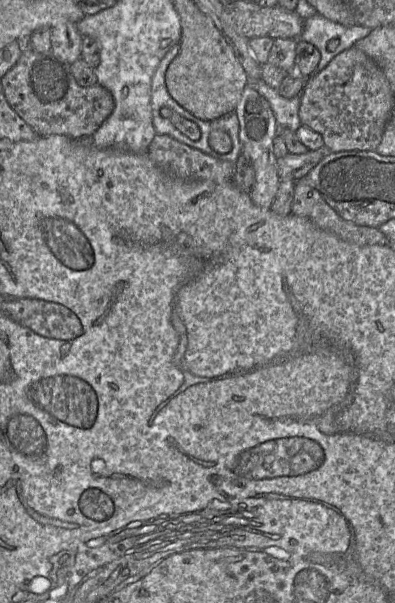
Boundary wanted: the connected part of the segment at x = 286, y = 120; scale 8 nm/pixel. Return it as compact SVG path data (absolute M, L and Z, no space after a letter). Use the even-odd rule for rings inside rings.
M249 79L248 85L254 87L269 101L279 128L286 127L295 131L302 126L298 114L300 107L299 95L293 98L285 98L279 94L278 90L269 87L262 79Z

